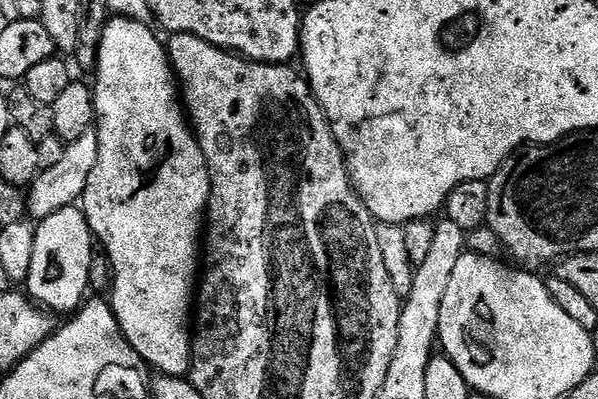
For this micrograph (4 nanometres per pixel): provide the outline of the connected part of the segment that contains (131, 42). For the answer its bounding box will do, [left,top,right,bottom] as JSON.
[82,16,212,378]

